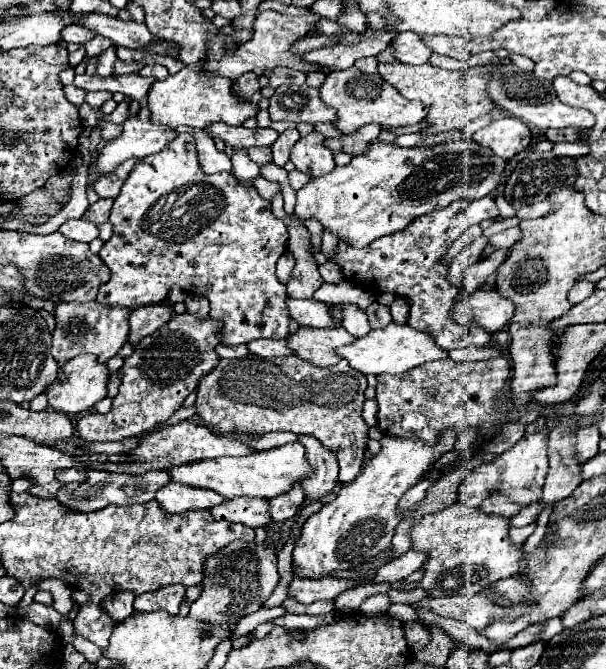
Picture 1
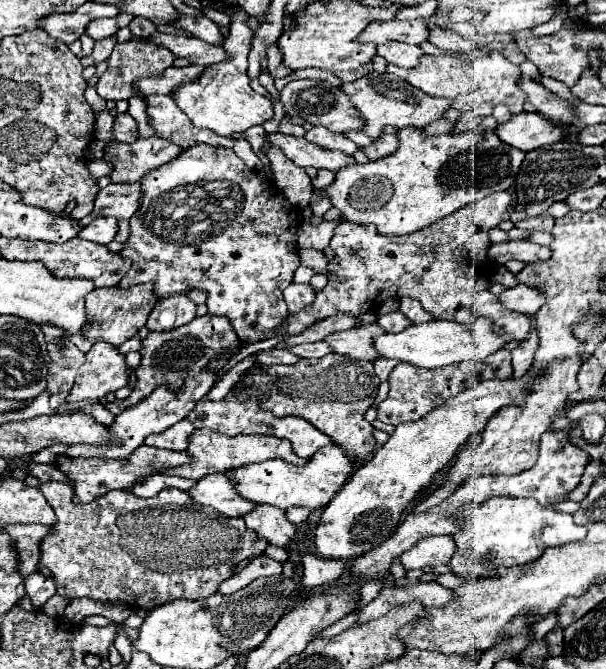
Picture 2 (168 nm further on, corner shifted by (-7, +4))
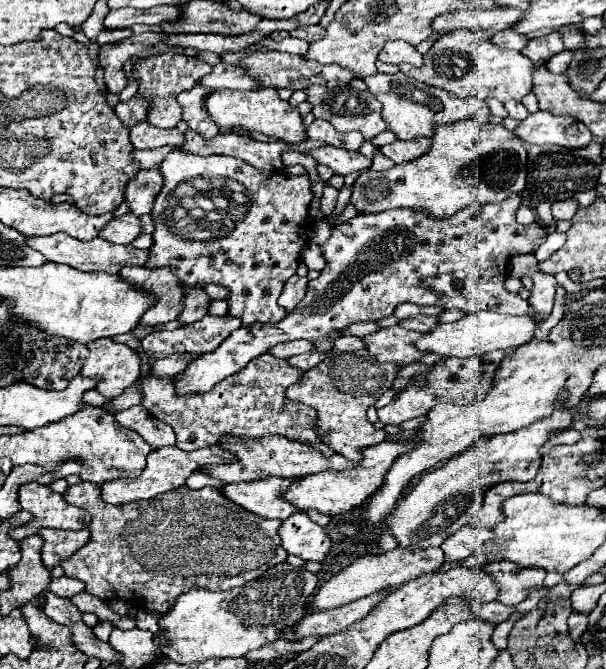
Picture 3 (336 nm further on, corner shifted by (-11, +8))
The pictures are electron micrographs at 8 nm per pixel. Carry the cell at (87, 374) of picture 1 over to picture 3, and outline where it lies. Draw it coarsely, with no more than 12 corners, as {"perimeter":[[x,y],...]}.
{"perimeter":[[110,338],[88,344],[82,376],[96,392],[122,394],[140,376],[140,356]]}

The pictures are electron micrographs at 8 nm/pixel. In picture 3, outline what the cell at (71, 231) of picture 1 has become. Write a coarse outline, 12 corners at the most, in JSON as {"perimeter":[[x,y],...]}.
{"perimeter":[[132,214],[112,218],[98,236],[112,244],[130,244],[142,232]]}

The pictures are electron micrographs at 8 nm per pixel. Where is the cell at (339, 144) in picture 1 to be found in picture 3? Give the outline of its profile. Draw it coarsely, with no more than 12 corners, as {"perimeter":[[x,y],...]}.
{"perimeter":[[428,138],[396,140],[380,152],[394,164],[422,156],[430,148]]}

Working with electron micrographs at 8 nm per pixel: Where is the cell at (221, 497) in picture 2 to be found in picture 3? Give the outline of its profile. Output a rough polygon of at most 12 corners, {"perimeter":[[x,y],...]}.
{"perimeter":[[290,480],[232,482],[220,492],[262,518],[284,520],[296,508],[280,498]]}

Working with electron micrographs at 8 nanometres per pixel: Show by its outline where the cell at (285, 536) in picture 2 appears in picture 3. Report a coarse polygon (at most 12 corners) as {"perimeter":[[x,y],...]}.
{"perimeter":[[302,510],[282,520],[282,548],[322,562],[330,550],[324,528]]}

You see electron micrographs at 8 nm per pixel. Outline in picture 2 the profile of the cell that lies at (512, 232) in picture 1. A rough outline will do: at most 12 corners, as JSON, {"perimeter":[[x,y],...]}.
{"perimeter":[[550,214],[524,218],[516,222],[520,230],[552,230]]}

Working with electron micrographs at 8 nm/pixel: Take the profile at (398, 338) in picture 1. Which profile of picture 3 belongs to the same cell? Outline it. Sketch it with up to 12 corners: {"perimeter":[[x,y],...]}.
{"perimeter":[[464,314],[414,342],[420,352],[470,358],[534,336],[530,316]]}

